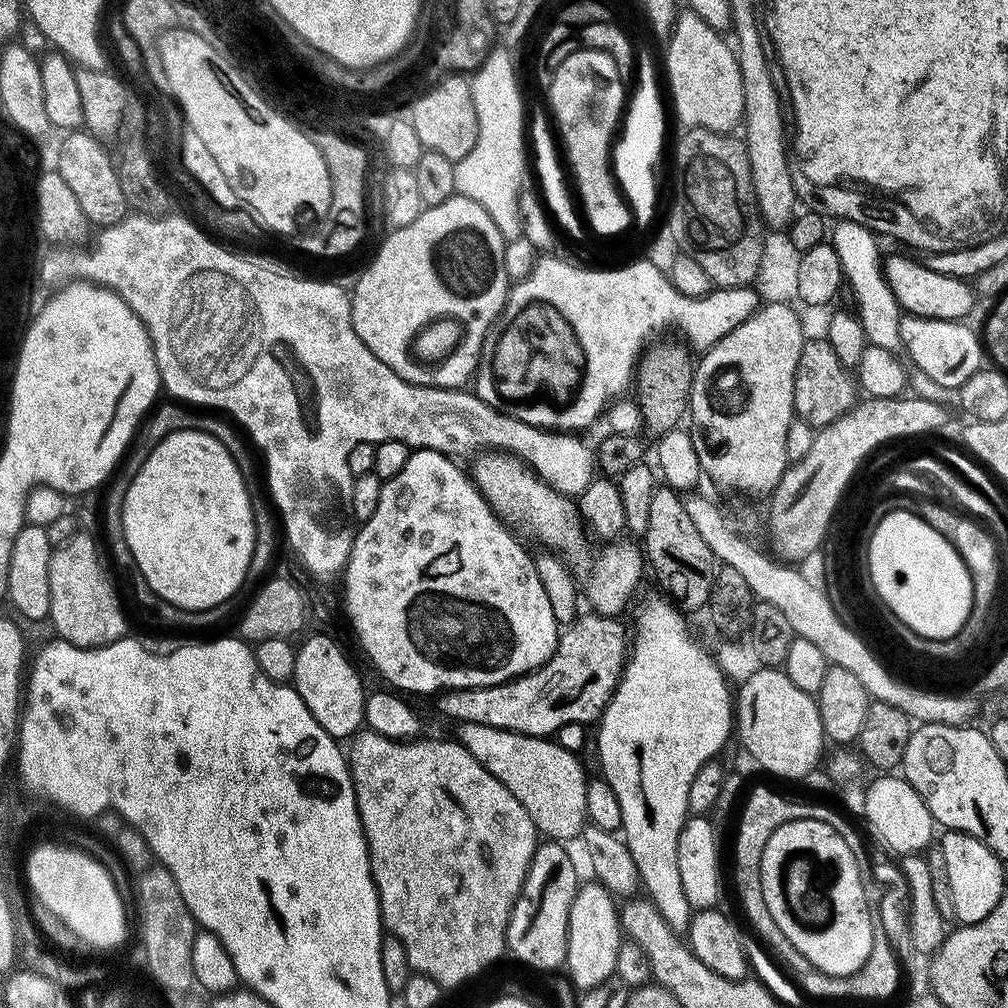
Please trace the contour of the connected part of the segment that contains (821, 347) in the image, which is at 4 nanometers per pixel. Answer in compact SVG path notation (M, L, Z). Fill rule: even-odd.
M826 338L805 339L794 374L795 415L819 430L830 422L842 418L849 410L856 407L857 403L857 377L849 368L842 366L842 362L838 362L838 354L834 354L834 346L830 346Z

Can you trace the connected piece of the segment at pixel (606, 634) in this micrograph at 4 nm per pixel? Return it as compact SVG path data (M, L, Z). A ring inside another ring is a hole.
M591 610L577 615L573 624L567 625L559 633L556 649L552 657L541 668L515 676L501 684L486 688L450 688L435 697L436 708L448 720L456 720L457 725L477 724L494 726L498 730L510 730L527 736L555 737L556 731L567 724L585 726L599 721L604 708L612 701L616 688L620 685L620 673L624 670L626 657L630 651L629 637L624 637L624 628L619 619L602 616Z

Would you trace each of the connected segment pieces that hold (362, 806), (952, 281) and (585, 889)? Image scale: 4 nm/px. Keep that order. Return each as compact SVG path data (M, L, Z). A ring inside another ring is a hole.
M361 730L351 737L350 745L346 752L352 769L352 783L356 785L356 805L360 811L360 825L364 831L364 837L368 843L368 861L372 871L372 881L378 894L380 903L380 918L383 927L391 935L406 946L406 958L410 962L413 973L434 978L434 982L440 983L443 988L447 984L455 984L458 980L463 980L465 976L472 975L481 965L487 964L500 952L501 936L503 936L505 916L512 913L514 902L524 885L524 879L528 873L530 862L536 853L538 843L538 833L530 814L526 814L526 806L490 774L455 739L449 740L387 740L385 736L380 736L377 732Z
M888 256L883 261L883 270L885 280L894 292L894 298L905 313L935 320L963 321L968 318L964 316L970 315L972 307L978 304L978 297L969 281L938 274L930 270L927 263L920 261L919 264L908 256Z
M581 883L576 889L568 919L566 972L577 989L593 988L613 979L618 962L618 946L622 942L620 913L615 903L617 901L613 894L600 883Z

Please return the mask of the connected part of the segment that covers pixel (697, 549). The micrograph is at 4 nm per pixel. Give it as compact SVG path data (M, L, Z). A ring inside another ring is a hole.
M657 486L650 498L650 515L646 522L646 534L642 538L642 551L647 567L656 575L659 587L681 609L701 608L713 599L712 578L714 557L705 540L698 534L697 527L686 514L681 493L667 486Z

